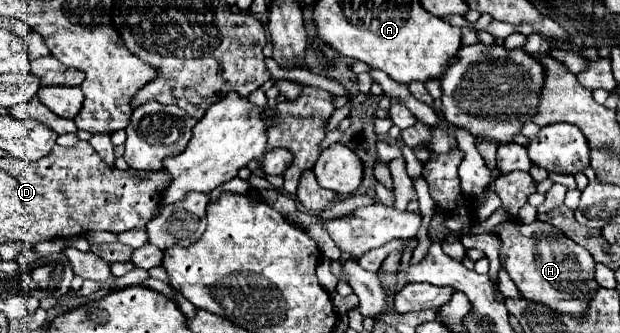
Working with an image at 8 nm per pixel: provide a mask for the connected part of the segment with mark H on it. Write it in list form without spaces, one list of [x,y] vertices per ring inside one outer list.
[[[504,221],[494,231],[500,233],[502,239],[500,261],[524,299],[542,303],[548,309],[570,317],[586,315],[586,305],[590,305],[590,297],[594,293],[592,289],[598,289],[600,285],[594,281],[596,261],[584,247],[576,245],[556,227],[542,221],[534,221],[530,225]]]

